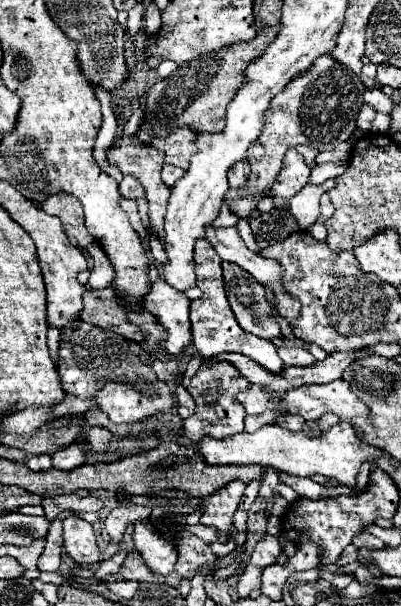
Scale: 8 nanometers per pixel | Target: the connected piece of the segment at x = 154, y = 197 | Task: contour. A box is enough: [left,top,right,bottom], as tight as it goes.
[106,134,170,238]

